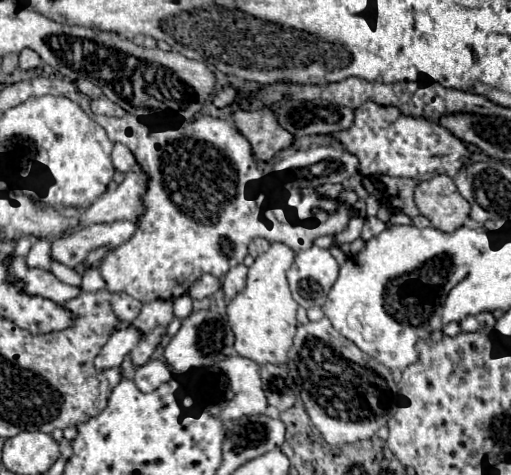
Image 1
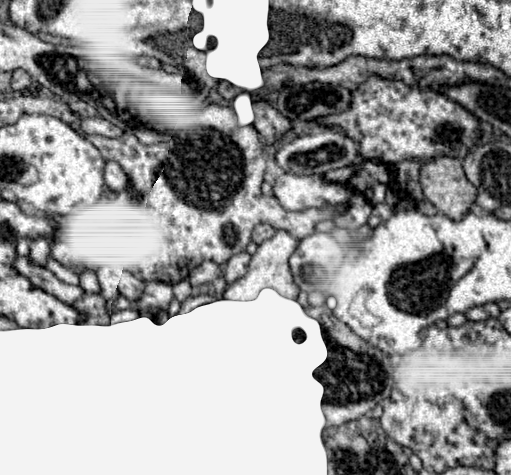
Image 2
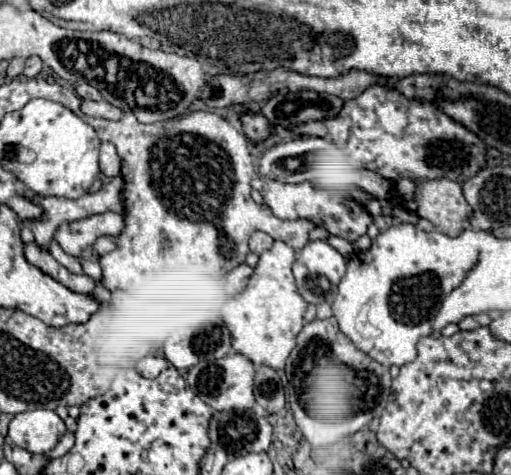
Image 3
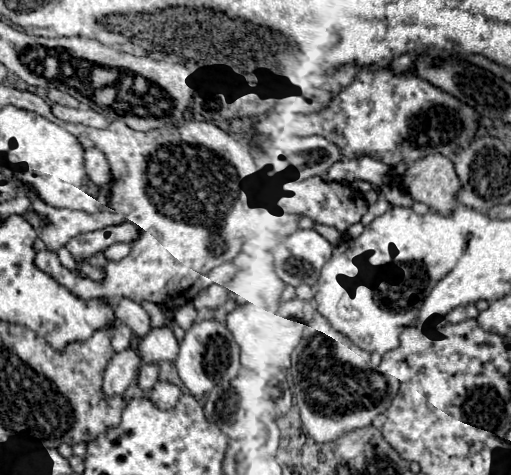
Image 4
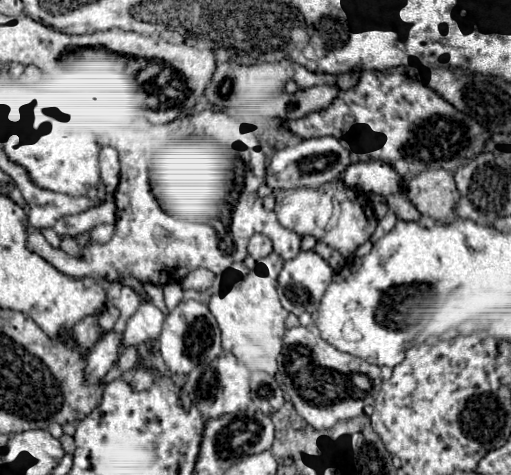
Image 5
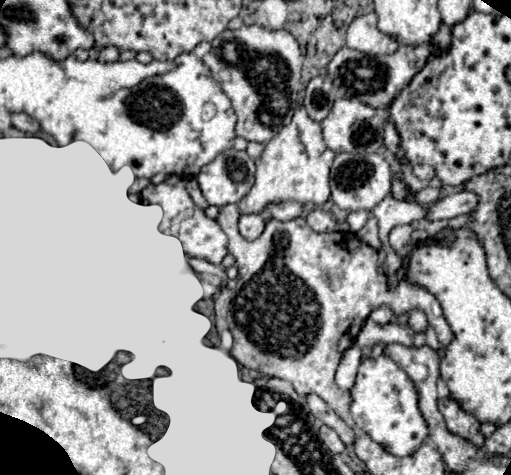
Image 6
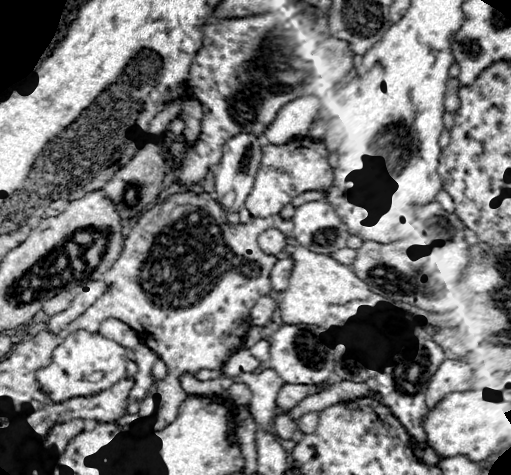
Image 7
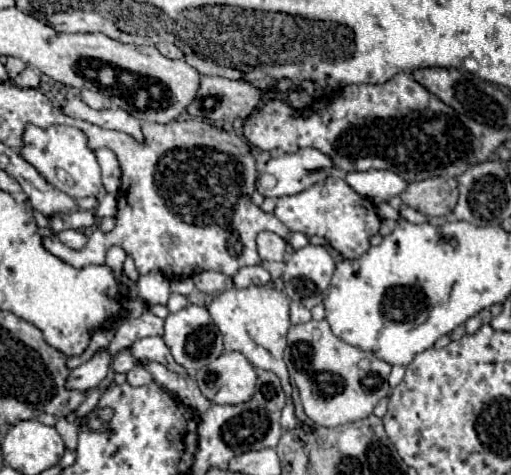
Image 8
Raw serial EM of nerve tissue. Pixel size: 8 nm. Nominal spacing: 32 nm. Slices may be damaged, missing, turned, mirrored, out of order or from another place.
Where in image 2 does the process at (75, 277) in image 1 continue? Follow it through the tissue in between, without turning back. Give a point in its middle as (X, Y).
(68, 276)

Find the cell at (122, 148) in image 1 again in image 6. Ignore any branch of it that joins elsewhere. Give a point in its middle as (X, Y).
(344, 376)

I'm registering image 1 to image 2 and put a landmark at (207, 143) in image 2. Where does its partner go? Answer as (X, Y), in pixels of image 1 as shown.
(200, 154)

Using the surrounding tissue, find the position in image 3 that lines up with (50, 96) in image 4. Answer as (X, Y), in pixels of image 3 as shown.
(79, 91)

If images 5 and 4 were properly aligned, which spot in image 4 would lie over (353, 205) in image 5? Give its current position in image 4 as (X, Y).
(343, 194)

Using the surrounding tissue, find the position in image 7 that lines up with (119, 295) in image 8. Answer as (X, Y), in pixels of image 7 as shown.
(219, 397)

